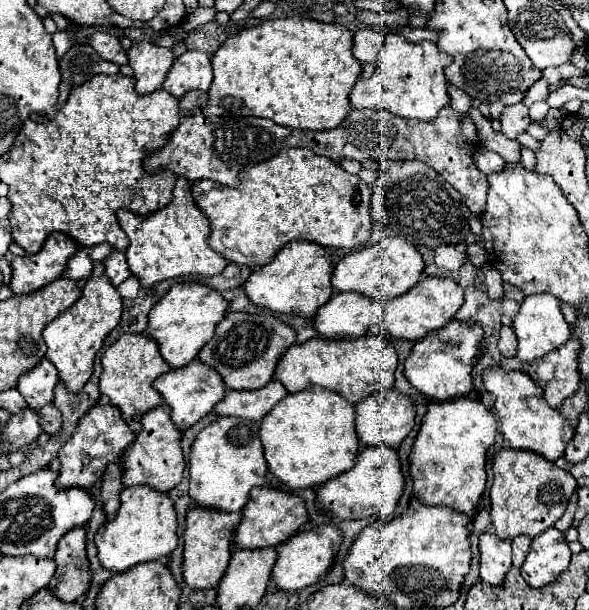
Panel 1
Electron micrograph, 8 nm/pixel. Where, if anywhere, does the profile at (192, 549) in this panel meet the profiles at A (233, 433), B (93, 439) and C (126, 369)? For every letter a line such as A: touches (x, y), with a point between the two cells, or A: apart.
A: touches (216, 509)
B: apart
C: apart

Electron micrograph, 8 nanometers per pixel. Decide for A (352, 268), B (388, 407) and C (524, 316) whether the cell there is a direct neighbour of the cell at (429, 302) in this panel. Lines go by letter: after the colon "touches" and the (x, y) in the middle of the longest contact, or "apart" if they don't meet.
A: touches (408, 290)
B: apart
C: apart

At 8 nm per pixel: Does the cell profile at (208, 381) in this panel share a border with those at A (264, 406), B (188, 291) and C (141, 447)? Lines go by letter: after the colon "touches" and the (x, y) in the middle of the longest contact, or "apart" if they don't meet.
A: touches (220, 400)
B: touches (184, 365)
C: touches (170, 417)

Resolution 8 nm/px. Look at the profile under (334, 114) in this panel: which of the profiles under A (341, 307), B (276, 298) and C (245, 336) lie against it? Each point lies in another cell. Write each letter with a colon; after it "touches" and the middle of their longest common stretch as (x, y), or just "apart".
A: apart
B: apart
C: apart

